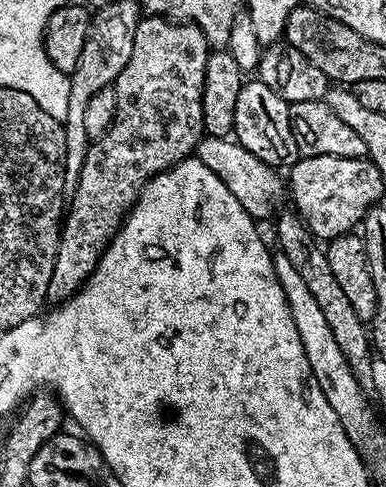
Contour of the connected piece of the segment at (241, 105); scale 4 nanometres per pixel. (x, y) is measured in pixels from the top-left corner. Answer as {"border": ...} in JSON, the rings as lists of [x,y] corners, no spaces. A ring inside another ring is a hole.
{"border":[[[262,79],[245,80],[238,92],[237,106],[234,112],[234,137],[250,155],[262,159],[262,163],[273,167],[291,167],[300,160],[298,143],[294,139],[292,124],[288,118],[289,102],[284,101],[275,89],[271,89]]]}

